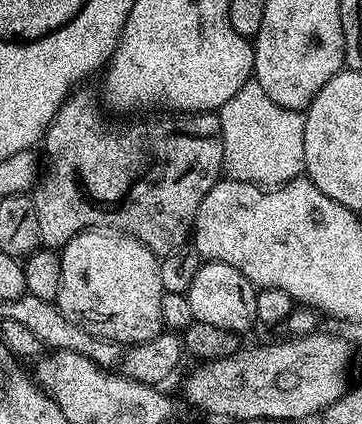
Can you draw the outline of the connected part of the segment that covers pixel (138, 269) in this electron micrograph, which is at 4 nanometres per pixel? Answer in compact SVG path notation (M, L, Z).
M94 229L77 235L59 254L63 273L55 302L67 321L122 345L149 343L162 333L165 290L159 281L161 265L147 245L129 235Z

